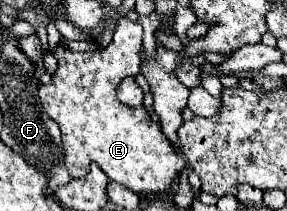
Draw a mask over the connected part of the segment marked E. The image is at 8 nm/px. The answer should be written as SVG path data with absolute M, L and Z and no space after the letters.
M120 19L114 31L112 43L100 53L72 53L62 47L56 49L58 69L52 77L50 85L40 87L40 101L48 115L62 129L62 145L66 149L66 167L72 179L80 179L88 173L90 163L98 163L98 167L122 187L134 193L166 193L170 183L176 179L178 171L184 169L186 161L172 149L170 141L160 133L160 125L144 111L144 107L128 107L116 99L116 87L124 77L132 77L140 73L140 53L142 53L142 25L138 21Z

